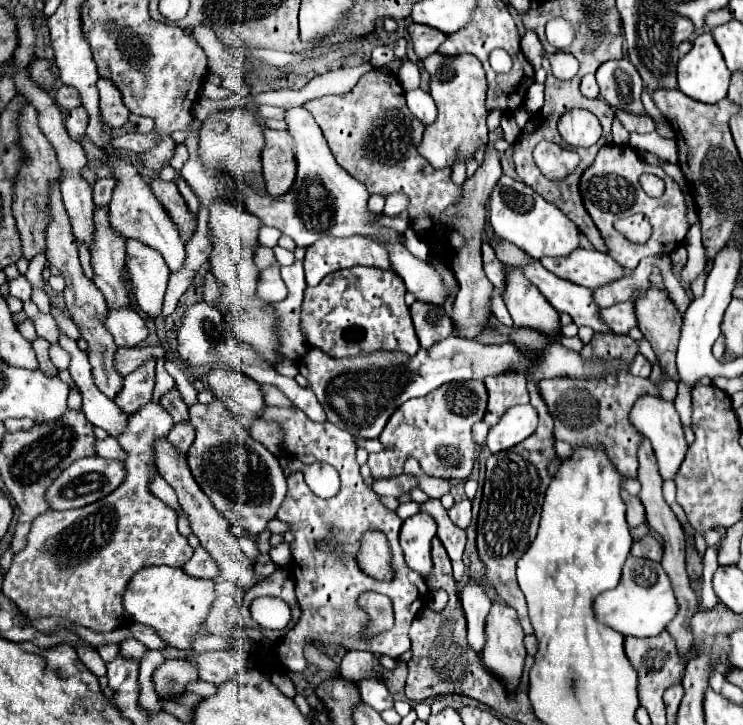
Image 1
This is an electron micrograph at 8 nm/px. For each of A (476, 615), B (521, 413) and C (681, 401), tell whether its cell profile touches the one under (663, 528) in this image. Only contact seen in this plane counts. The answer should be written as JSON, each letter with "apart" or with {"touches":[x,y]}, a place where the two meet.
{"A":"apart","B":"apart","C":"apart"}

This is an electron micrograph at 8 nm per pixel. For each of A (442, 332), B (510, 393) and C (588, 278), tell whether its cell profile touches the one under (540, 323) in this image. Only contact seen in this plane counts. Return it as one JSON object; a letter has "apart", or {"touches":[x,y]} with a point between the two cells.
{"A":"apart","B":"apart","C":"apart"}

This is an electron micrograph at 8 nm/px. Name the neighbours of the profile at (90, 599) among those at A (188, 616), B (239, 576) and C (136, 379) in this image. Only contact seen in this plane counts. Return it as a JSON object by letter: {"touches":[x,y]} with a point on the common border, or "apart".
{"A":{"touches":[134,574]},"B":{"touches":[152,448]},"C":{"touches":[140,407]}}

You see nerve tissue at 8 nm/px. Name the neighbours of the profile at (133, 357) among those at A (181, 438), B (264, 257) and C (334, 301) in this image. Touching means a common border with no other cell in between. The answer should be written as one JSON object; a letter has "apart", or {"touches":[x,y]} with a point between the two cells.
{"A":"apart","B":"apart","C":"apart"}

